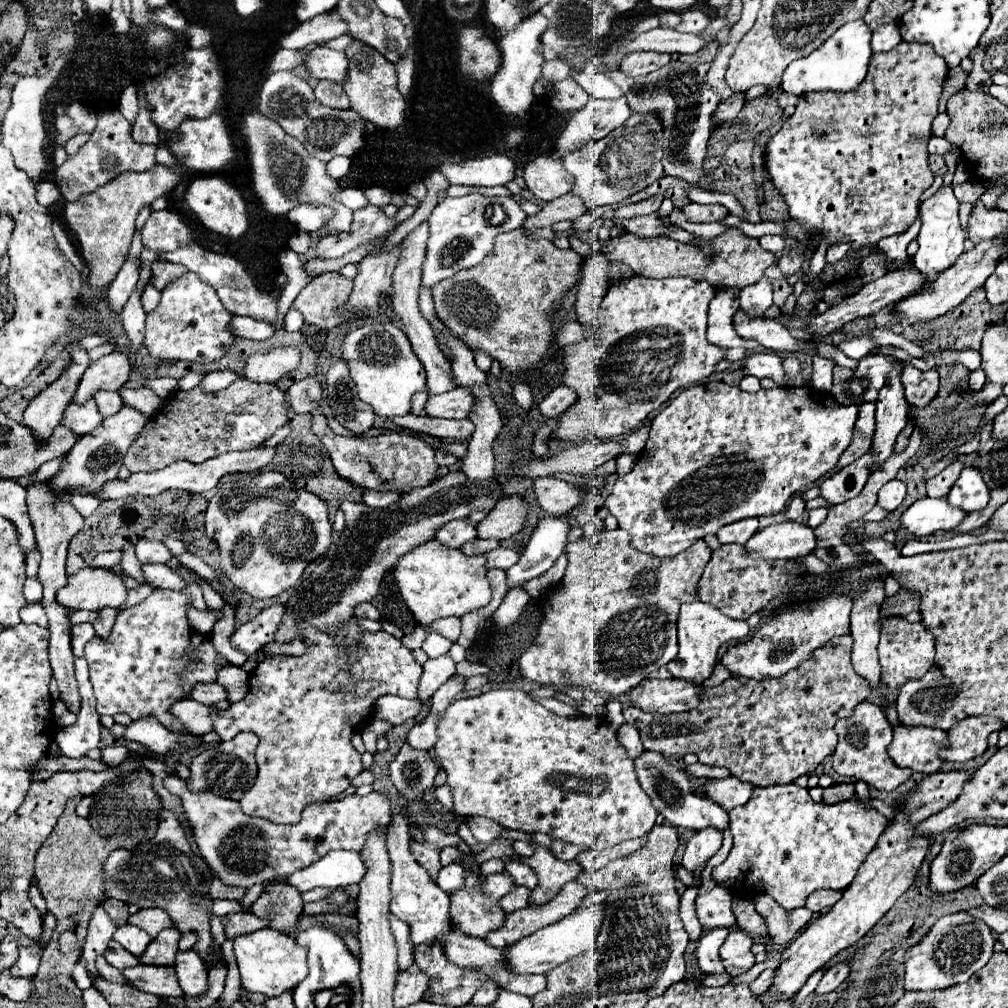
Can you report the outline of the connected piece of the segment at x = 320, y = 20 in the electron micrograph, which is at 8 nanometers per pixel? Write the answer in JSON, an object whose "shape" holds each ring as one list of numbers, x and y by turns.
{"shape":[[330,11,300,23,294,31,290,31,286,37,280,39,280,47,286,47,286,49,304,49,308,45,314,47,324,41,336,39,344,33,346,33,344,19,340,19,340,15]]}

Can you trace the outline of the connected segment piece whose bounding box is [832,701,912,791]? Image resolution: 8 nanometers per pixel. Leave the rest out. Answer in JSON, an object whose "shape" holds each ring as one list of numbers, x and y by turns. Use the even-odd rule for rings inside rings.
{"shape":[[864,701,854,707,852,715,846,719,838,719,834,725,834,731,838,734,838,743,834,753,832,753,832,766,836,773,854,777,858,781,868,783,870,787,892,791,900,783,904,783,912,771,902,769,892,763,888,757,888,745,892,741,892,727,886,721,886,715,880,705]]}

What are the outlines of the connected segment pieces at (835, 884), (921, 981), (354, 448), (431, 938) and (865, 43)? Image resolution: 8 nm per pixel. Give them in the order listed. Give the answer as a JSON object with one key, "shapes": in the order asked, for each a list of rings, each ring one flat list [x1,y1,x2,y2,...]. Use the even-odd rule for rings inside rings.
{"shapes":[[[794,783,756,787,746,805,730,811,734,845,728,859,714,867,712,877,718,883,730,881,734,895,754,897,754,889,760,885,784,909,804,907,806,897,816,889,848,887,886,827,884,815,852,799,826,805,814,803,808,789],[828,839,836,839,836,843,818,843]],[[966,911,940,917,930,931,904,955,904,989,906,991,932,991,944,989,956,983,968,981,978,969,982,969,994,953,994,935,980,919]],[[314,413,310,421,310,429,314,435,320,437,324,447,330,453,330,459,338,471,340,477,348,479,350,483,356,483,364,489,376,489,376,491,410,491,416,487,430,485,436,479,436,469,438,463,434,461,434,451,428,443,414,439,412,435,406,433,396,433,396,431,386,431,380,437,372,439,356,439,356,437,342,437,336,435,330,427,328,421,322,413]],[[396,815,388,827,388,853,392,855,392,903,390,911,400,921,404,921,410,927,410,943,416,951,422,947,434,947,436,943,442,947,446,961,456,967,480,967,482,971,500,971,500,983,504,983,504,989,520,993,520,995,536,995,546,987,546,975,522,975,516,979,508,979,504,975,504,967,500,965,500,949,486,945,486,941,466,935,456,927,456,923,450,917,450,895,444,893,426,873,424,867,420,867,412,855,410,855,410,833,408,833,408,821,402,815]],[[864,19,842,25,830,39,822,43,814,53,806,59,792,61,782,77,782,89,792,95,806,95,812,91,852,91,856,89,868,71,868,61,872,57,870,51,872,31,864,23]]]}

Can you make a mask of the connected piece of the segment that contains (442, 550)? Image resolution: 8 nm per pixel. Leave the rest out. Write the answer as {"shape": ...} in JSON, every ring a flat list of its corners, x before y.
{"shape":[[436,539,412,549,396,563,392,571,404,603,414,613,418,625,430,625,440,617,462,617,464,613,484,607,490,601,484,555,466,557,458,549,448,549]]}

